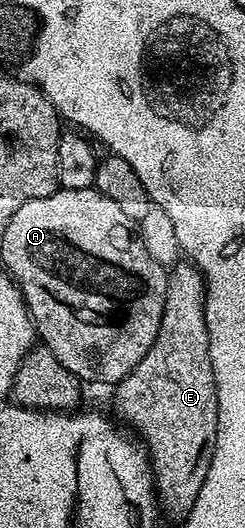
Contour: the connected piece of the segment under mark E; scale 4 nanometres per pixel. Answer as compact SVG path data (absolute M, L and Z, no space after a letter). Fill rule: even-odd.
M191 262L176 264L167 269L168 281L166 282L166 302L162 310L162 326L158 326L158 338L154 338L154 346L134 366L134 370L126 379L115 385L116 412L128 424L133 424L140 431L139 439L143 443L152 440L156 444L156 452L160 452L160 460L196 460L192 464L192 492L199 494L196 484L202 482L208 473L208 459L204 452L196 452L200 444L216 444L216 431L218 430L218 394L214 382L214 370L210 362L210 338L206 326L204 313L204 274Z

